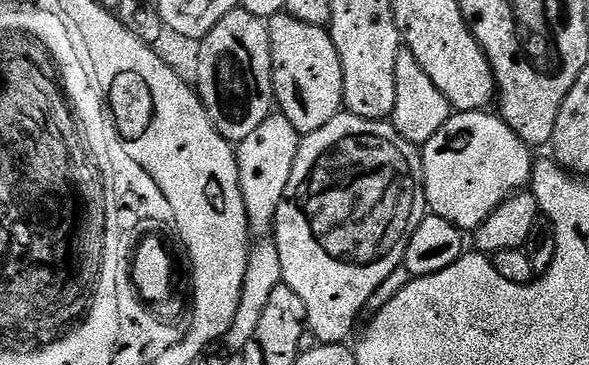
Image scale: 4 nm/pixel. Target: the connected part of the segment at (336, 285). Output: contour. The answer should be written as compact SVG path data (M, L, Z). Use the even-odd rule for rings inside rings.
M341 112L317 132L302 135L297 160L293 160L293 172L289 172L287 187L275 213L273 235L275 234L275 250L279 253L279 270L283 273L282 285L293 288L293 292L301 296L301 304L305 304L307 313L307 329L316 334L319 344L343 344L348 341L346 338L354 332L355 321L358 320L359 313L366 308L367 301L390 280L395 269L403 266L403 257L409 248L409 240L413 232L417 232L421 220L427 213L427 197L423 187L423 156L420 147L416 143L404 140L390 121L374 122Z

